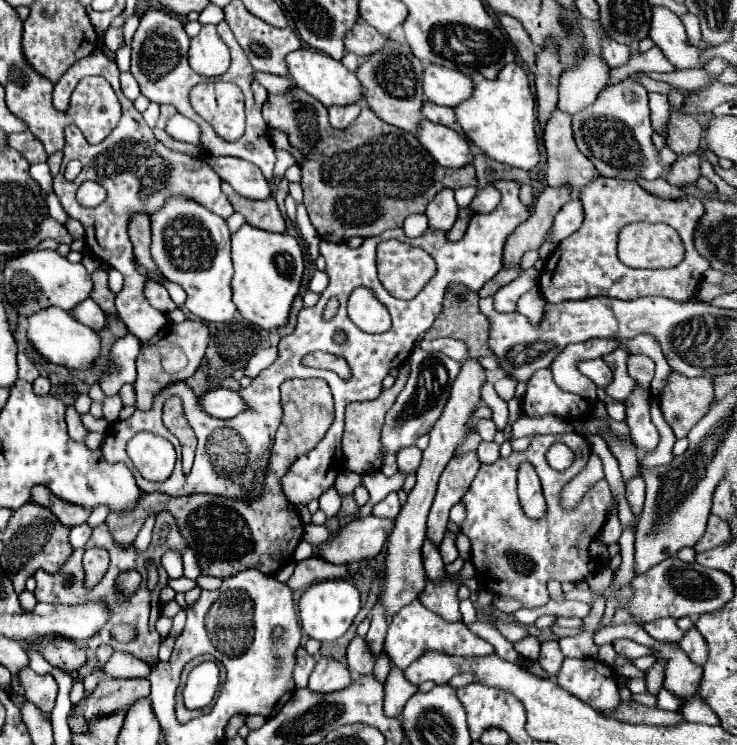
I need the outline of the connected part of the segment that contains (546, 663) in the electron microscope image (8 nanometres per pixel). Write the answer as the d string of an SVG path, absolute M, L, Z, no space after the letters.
M558 641L542 643L542 651L540 651L540 659L538 659L542 669L546 669L550 675L556 675L562 661L564 661L564 655L558 647Z

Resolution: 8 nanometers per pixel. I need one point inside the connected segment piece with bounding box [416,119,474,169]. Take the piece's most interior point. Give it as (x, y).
(450, 149)

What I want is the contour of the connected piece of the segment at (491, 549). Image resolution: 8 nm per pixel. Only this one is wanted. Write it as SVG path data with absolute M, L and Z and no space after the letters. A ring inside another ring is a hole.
M538 435L532 439L526 451L514 453L506 459L500 457L496 463L482 465L478 469L470 489L460 499L460 503L464 503L466 507L462 533L470 537L470 543L474 543L472 563L476 567L476 579L482 581L482 585L488 591L496 595L512 595L514 599L520 599L524 607L540 607L550 601L546 589L546 583L550 579L558 579L560 583L576 583L594 573L596 559L590 555L588 545L596 539L598 531L604 525L604 519L608 517L608 507L612 503L610 485L605 479L600 480L600 483L592 487L592 491L588 491L588 495L582 499L580 507L576 507L576 511L570 513L560 511L558 501L564 483L568 483L568 479L572 479L584 469L584 465L588 463L588 455L590 445L584 435ZM556 441L566 443L576 453L572 467L568 467L566 471L554 471L544 457L548 447ZM522 461L530 461L542 481L542 491L546 499L546 513L542 519L526 517L518 501L516 473Z

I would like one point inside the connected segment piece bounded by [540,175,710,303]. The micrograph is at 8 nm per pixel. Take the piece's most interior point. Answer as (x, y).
(586, 265)

